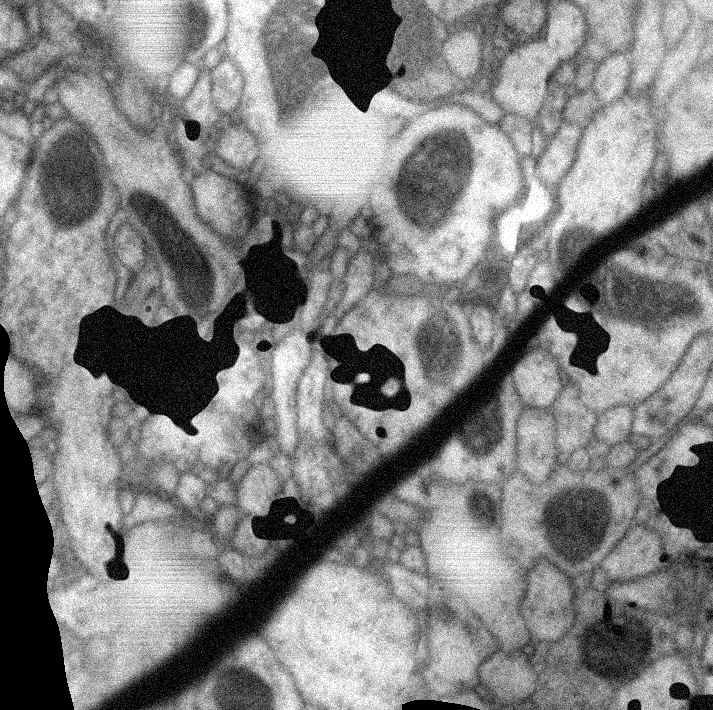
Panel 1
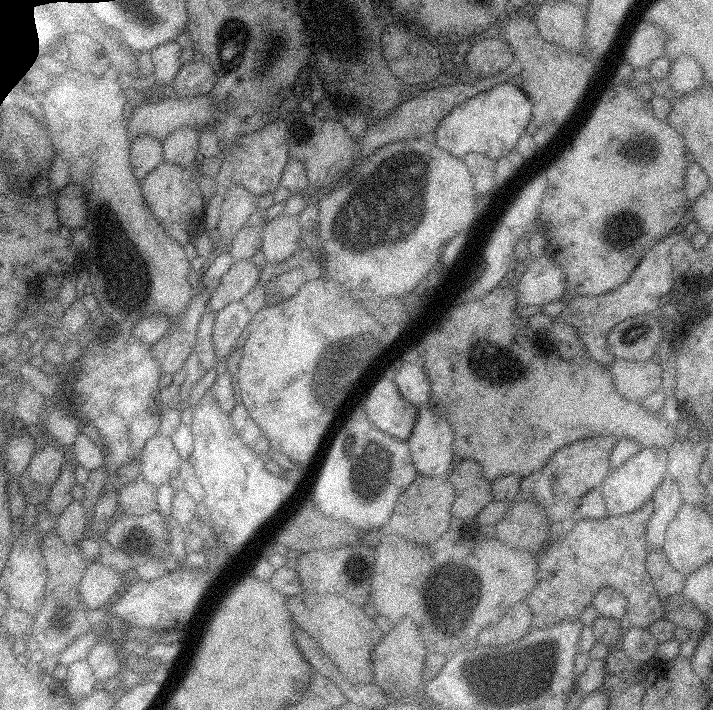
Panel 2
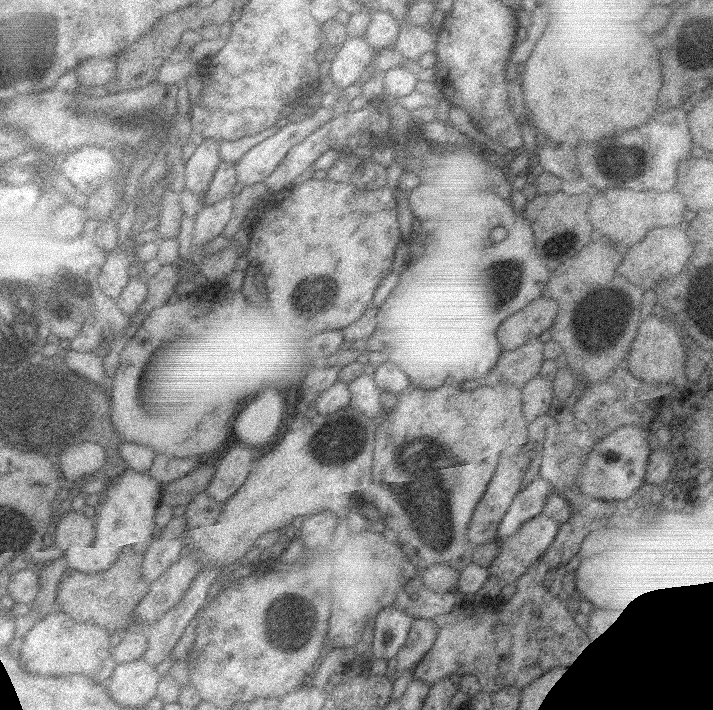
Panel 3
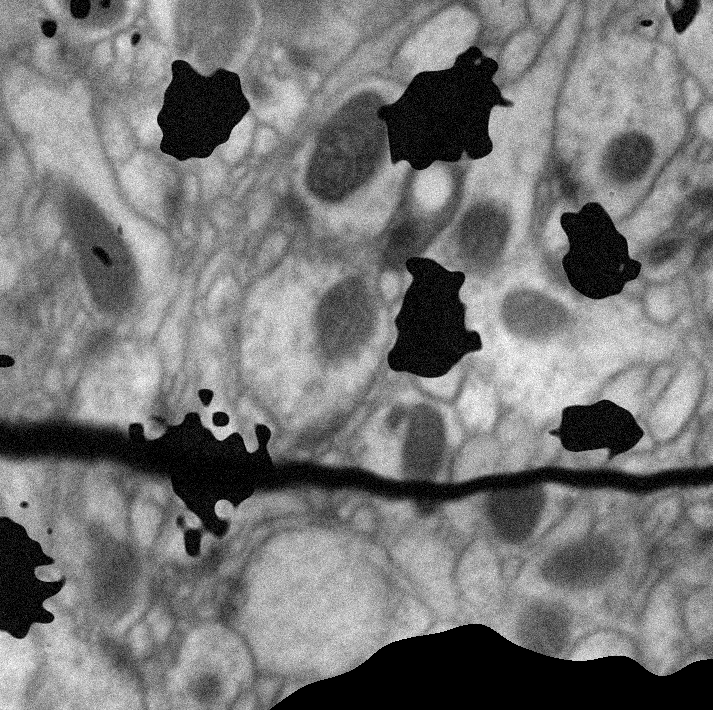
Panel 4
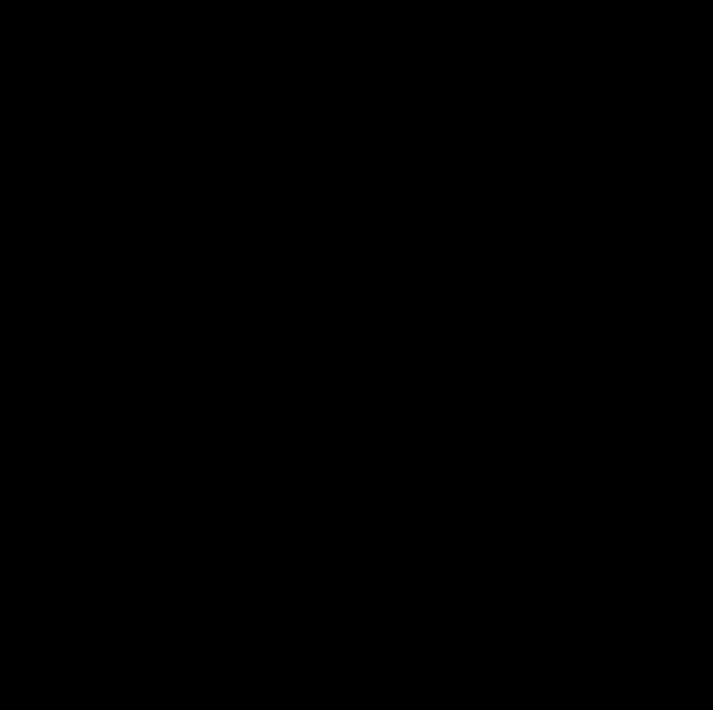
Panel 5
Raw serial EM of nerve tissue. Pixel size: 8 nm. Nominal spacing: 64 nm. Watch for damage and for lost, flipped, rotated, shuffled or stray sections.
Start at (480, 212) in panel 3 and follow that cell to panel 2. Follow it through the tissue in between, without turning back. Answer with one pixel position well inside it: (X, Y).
(356, 472)

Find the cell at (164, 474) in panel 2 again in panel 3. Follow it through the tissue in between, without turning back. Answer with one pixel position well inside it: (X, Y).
(353, 58)

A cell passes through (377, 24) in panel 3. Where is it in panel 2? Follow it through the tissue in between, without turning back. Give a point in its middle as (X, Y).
(137, 499)

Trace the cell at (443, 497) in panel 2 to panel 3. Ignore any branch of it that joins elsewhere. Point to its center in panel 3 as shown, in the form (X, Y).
(532, 321)

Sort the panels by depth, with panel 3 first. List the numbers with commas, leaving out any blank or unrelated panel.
3, 1, 4, 2

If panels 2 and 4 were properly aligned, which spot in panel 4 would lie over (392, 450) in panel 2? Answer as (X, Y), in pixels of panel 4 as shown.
(441, 411)

